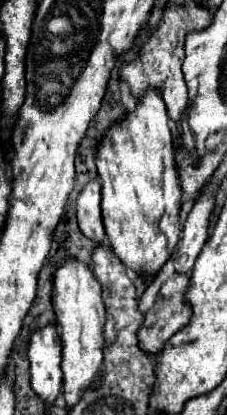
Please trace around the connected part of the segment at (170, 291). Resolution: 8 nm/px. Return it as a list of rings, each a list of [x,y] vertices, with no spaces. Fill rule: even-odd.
[[[175,273],[161,285],[155,305],[147,311],[145,323],[139,331],[139,345],[147,353],[157,353],[165,347],[169,337],[185,327],[191,319],[191,305],[185,303],[189,289],[189,275]]]

